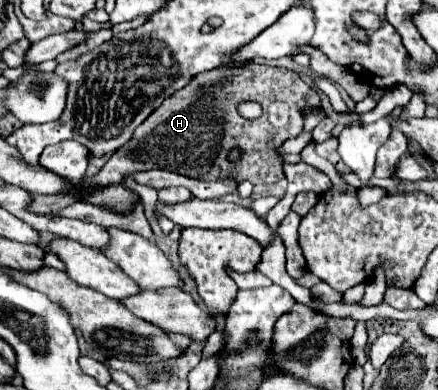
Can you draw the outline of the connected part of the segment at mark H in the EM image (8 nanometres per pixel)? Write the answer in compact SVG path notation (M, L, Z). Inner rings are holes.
M248 62L248 66L218 66L210 72L204 74L196 74L196 78L192 78L192 82L188 82L188 86L184 86L184 90L178 90L172 98L168 98L168 102L162 102L160 108L156 108L138 128L136 128L136 136L132 136L132 142L126 142L120 150L116 150L110 160L104 164L104 168L92 176L92 178L84 178L78 186L74 186L68 192L60 192L60 194L38 194L34 196L34 204L32 210L34 212L58 212L66 206L72 206L80 200L84 200L86 192L96 190L96 188L106 188L106 186L116 186L124 182L124 176L132 176L138 172L146 172L152 168L162 168L168 172L178 172L190 178L202 178L202 180L220 180L220 178L234 178L236 182L242 180L250 180L252 184L274 184L278 180L284 180L284 170L282 170L282 158L278 158L276 148L288 140L288 138L296 138L302 132L302 116L298 114L304 106L320 106L320 94L316 90L312 90L296 72L286 70L286 68L272 68L272 66L264 66L264 64L256 64L256 62ZM242 102L258 102L264 110L264 114L260 118L248 120L242 118L238 114L238 104ZM270 114L276 116L278 120L270 120ZM232 148L240 148L244 150L244 156L238 164L230 164L228 162L228 152Z

